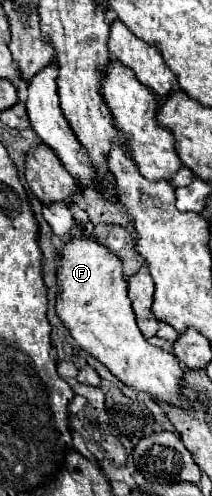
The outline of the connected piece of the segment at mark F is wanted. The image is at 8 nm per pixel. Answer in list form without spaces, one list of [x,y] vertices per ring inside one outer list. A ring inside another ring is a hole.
[[[76,223],[72,229],[72,237],[70,241],[64,245],[64,249],[60,251],[58,257],[58,283],[60,283],[60,293],[56,299],[56,315],[60,317],[60,321],[68,327],[70,335],[76,339],[76,343],[88,351],[92,357],[100,359],[100,363],[104,363],[104,367],[108,367],[108,371],[118,377],[122,383],[126,383],[128,387],[148,393],[154,401],[158,401],[160,405],[178,405],[184,401],[182,397],[182,367],[178,365],[178,361],[166,353],[160,347],[150,345],[144,335],[140,333],[136,319],[134,319],[134,311],[126,293],[126,279],[122,273],[122,263],[116,259],[116,255],[112,251],[108,251],[106,247],[102,247],[92,235],[86,235],[86,229]]]

